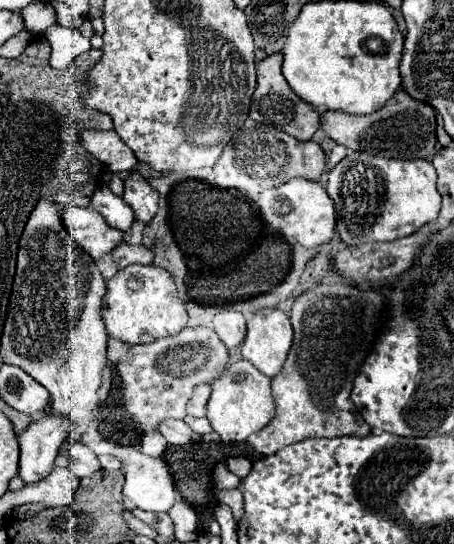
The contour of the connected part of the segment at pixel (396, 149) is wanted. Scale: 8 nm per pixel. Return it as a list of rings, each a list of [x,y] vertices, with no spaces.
[[[404,90],[396,92],[388,104],[384,104],[378,112],[366,114],[366,116],[354,116],[346,112],[334,112],[326,110],[320,118],[320,128],[328,138],[332,138],[336,144],[346,146],[352,152],[366,152],[386,158],[428,158],[434,154],[436,146],[436,114],[434,108],[426,102],[414,100]]]

